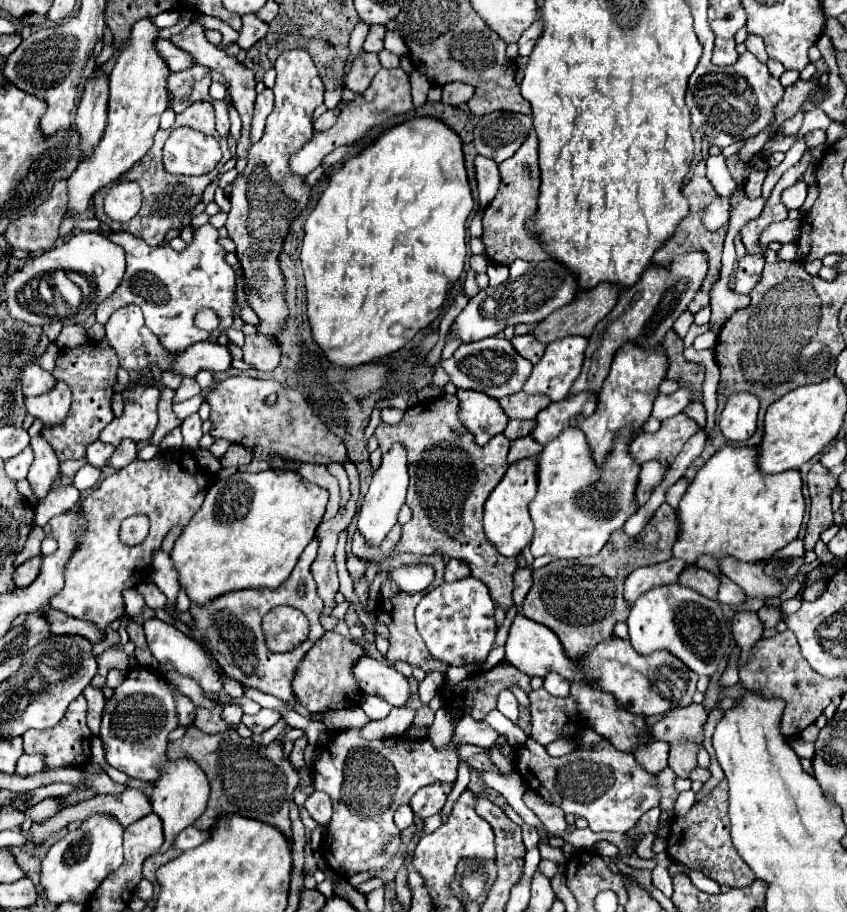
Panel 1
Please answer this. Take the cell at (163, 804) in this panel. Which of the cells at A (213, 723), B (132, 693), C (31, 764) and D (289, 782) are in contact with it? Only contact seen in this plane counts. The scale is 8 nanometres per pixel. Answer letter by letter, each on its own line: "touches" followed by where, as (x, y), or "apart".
A: apart
B: touches (161, 770)
C: apart
D: touches (206, 778)

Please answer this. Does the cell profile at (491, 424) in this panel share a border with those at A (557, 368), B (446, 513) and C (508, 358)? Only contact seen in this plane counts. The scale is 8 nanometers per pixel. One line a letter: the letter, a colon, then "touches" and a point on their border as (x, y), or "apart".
A: apart
B: touches (468, 429)
C: touches (479, 391)

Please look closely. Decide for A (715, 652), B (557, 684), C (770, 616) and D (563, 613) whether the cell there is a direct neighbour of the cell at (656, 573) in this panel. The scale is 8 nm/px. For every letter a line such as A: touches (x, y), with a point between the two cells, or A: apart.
A: touches (652, 588)
B: apart
C: apart
D: touches (632, 571)

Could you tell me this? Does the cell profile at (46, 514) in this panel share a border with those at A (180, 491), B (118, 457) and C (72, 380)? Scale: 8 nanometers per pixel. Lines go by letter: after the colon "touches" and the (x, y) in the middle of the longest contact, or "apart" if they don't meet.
A: touches (79, 501)
B: apart
C: apart

